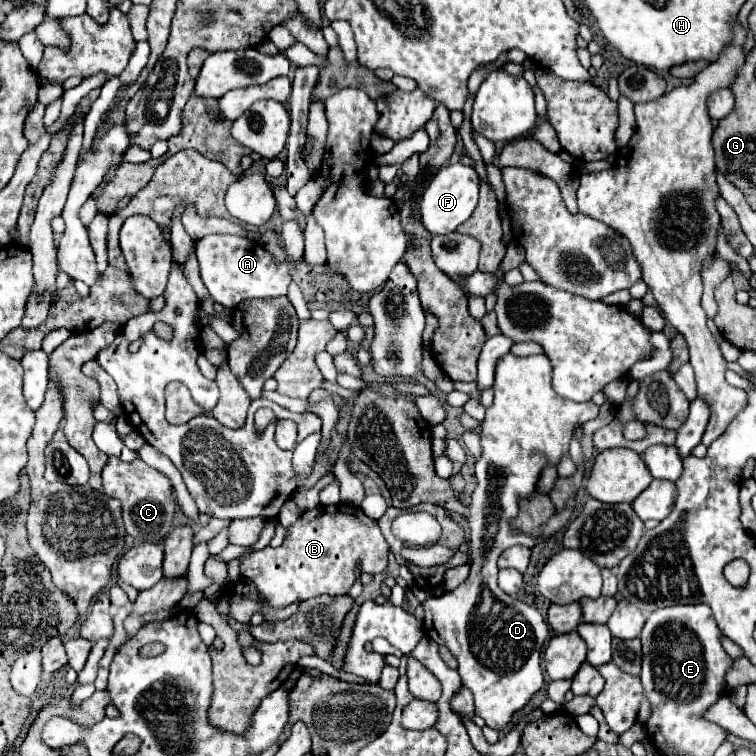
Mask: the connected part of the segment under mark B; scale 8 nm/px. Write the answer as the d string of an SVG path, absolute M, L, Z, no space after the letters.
M339 504L335 508L317 506L313 510L303 512L303 516L291 526L289 536L279 548L267 546L259 552L251 552L249 556L239 560L239 570L241 570L241 576L255 582L265 604L273 608L285 608L295 600L309 600L323 594L329 594L329 596L347 594L347 590L355 584L355 574L361 564L363 564L363 572L374 575L385 570L388 565L388 555L389 544L383 538L377 522L367 518L361 508L345 506L345 504Z

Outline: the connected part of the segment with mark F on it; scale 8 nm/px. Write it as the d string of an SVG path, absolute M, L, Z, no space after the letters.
M449 164L439 170L437 176L431 178L429 186L423 190L423 198L419 204L421 222L427 228L427 232L435 236L443 236L449 232L455 232L459 224L463 224L477 206L479 196L480 178L471 166L465 164Z

